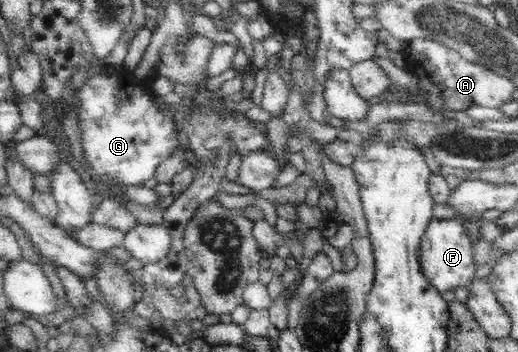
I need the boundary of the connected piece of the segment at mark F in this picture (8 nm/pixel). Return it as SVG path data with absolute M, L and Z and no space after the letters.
M433 218L424 233L421 235L417 247L417 263L428 283L442 291L453 291L458 287L469 287L475 280L476 262L473 256L472 238L468 236L468 230L460 219L437 219Z

